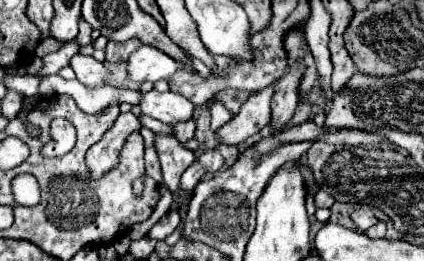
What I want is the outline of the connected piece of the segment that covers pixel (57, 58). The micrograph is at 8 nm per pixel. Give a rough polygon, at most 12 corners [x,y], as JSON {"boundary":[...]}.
{"boundary":[[65,43],[43,57],[39,75],[55,75],[79,51],[77,43]]}

